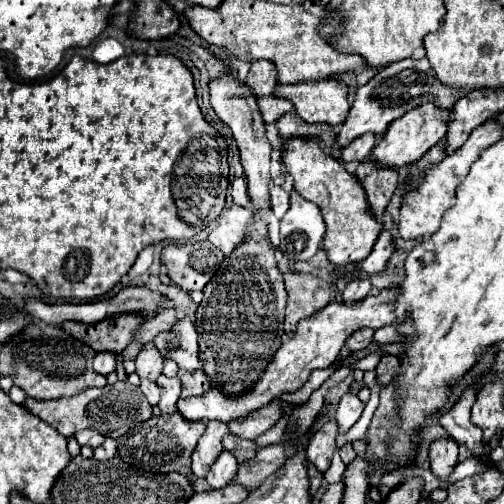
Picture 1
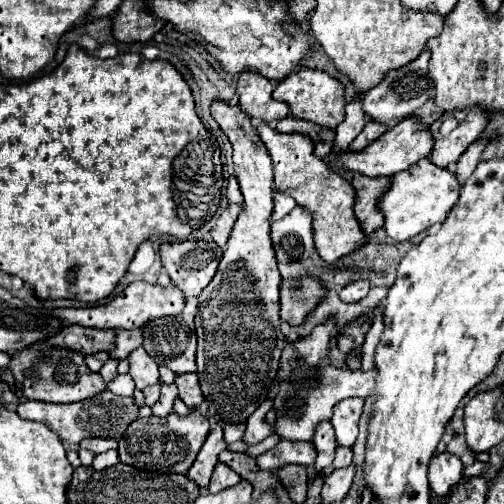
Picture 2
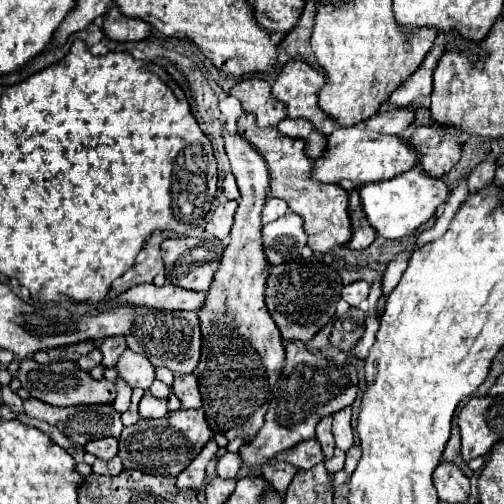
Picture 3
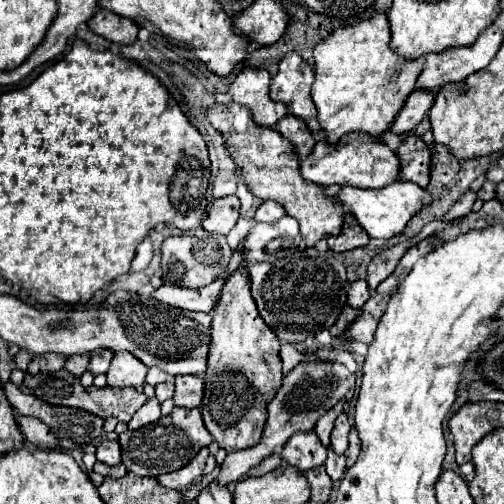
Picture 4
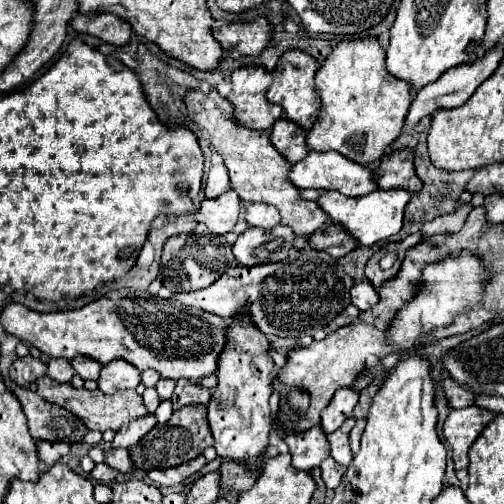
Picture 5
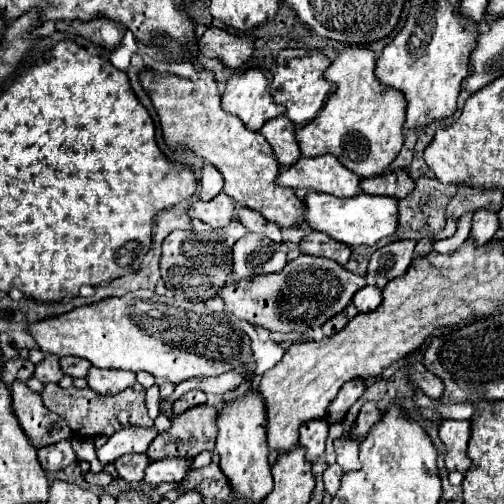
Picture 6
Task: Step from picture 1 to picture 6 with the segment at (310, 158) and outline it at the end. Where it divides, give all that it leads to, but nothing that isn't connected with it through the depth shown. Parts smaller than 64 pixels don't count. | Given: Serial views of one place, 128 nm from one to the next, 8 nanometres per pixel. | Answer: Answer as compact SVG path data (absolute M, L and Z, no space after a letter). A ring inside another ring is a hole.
M144 70L140 74L140 84L154 104L164 142L170 150L188 148L204 162L216 166L224 176L224 192L246 208L260 212L266 220L272 220L282 228L302 224L300 200L294 196L294 190L274 184L278 164L272 156L270 144L260 136L260 132L250 132L238 116L222 110L216 80L208 70L200 70L196 80Z

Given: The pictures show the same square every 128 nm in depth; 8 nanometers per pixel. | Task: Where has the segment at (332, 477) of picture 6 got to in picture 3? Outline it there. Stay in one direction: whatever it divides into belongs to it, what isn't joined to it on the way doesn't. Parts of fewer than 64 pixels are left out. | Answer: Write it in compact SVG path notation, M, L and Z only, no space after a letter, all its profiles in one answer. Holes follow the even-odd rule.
M336 448L334 450L334 456L330 460L326 460L326 468L328 468L330 474L336 474L336 472L340 472L344 468L344 456L346 454L340 448Z

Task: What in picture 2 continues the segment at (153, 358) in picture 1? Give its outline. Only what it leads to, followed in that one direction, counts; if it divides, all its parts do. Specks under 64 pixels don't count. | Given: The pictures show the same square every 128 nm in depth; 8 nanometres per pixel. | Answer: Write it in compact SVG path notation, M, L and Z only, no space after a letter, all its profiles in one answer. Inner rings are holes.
M142 346L130 352L128 364L130 364L128 374L132 376L138 390L144 390L146 386L158 382L158 364L144 352Z

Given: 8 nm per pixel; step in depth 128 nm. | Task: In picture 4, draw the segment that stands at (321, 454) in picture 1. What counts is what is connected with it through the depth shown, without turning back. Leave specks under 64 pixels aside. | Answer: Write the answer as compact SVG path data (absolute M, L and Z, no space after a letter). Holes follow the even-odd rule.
M340 400L334 408L330 408L320 420L318 420L318 424L316 424L316 434L318 434L318 438L320 438L320 442L328 448L330 446L330 432L332 432L332 428L334 428L334 420L344 412L344 406L346 406L346 400Z

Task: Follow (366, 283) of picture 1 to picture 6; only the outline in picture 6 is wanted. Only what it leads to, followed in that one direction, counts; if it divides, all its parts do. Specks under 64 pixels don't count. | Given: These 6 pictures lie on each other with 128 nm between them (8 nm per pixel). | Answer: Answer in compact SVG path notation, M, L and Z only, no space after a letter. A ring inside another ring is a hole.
M364 286L356 296L352 298L352 304L358 308L358 312L372 312L382 302L382 290L376 286Z

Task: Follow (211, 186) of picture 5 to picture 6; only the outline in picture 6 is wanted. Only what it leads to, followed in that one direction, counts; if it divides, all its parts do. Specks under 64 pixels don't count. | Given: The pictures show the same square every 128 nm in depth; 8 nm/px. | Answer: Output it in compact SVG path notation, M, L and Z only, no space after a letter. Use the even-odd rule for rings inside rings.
M204 164L202 168L202 176L198 180L200 188L198 188L198 196L200 200L212 200L220 190L222 190L222 176L216 172L216 168L212 168L212 164Z

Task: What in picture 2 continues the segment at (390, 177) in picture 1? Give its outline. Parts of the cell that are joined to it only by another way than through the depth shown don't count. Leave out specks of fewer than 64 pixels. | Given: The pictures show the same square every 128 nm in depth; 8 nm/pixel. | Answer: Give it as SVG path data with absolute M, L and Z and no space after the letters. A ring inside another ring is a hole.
M354 174L352 180L352 186L356 190L354 214L366 236L382 228L384 224L384 220L380 220L380 212L376 212L376 194L384 192L384 184L388 184L388 178L368 178L368 176Z

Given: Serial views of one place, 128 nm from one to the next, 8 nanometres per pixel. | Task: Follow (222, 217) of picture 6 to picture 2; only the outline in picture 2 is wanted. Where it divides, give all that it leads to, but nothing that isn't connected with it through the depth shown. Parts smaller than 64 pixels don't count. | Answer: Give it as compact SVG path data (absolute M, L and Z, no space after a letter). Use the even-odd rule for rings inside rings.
M228 204L228 206L222 210L222 214L218 216L216 224L210 228L212 240L214 240L220 248L224 248L224 244L226 244L230 232L232 232L232 226L234 226L234 222L236 222L236 216L240 214L240 208L242 208L240 204Z

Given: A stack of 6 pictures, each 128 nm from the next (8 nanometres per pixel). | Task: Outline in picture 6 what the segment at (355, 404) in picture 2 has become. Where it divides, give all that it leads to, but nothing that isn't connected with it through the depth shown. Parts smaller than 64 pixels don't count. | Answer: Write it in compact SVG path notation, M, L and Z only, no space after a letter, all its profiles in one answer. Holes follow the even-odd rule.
M344 432L342 440L336 439L334 441L338 464L344 468L344 472L358 470L358 446L360 446L360 440L352 440L350 432Z

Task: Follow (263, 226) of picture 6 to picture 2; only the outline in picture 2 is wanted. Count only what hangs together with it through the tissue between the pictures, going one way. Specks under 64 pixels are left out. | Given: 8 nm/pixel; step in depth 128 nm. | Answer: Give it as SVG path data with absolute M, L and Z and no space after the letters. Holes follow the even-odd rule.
M274 192L274 210L272 210L272 220L280 220L280 218L284 218L294 206L296 206L296 202L294 202L294 198L292 196L288 196L288 194L284 194L284 192Z

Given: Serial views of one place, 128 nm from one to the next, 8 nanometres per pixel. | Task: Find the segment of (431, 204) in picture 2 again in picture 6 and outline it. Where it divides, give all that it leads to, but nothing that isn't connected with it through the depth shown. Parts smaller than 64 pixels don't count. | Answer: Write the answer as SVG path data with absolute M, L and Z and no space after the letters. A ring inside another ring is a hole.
M308 192L302 202L306 206L304 224L328 234L330 238L346 244L348 248L356 248L360 244L374 246L378 240L392 236L398 226L398 200L390 196L358 194L354 198L340 200L322 192Z

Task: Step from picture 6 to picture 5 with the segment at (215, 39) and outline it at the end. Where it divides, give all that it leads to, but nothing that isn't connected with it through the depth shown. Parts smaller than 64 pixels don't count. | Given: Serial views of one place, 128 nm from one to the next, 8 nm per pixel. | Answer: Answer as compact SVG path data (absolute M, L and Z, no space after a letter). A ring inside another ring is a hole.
M258 18L250 24L224 24L212 32L224 50L236 50L242 56L258 56L270 42L272 28L266 18Z

